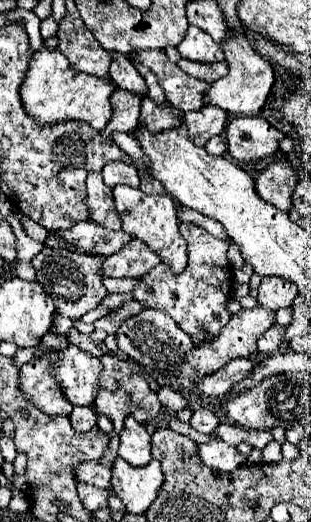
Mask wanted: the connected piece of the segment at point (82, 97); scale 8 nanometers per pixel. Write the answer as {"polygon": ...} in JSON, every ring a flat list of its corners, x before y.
{"polygon":[[42,49,32,55,26,79,20,85,20,97,22,105,26,107,26,113,40,125,48,127,54,123,64,121,84,121,96,131,104,129,110,119,110,93,114,91,114,85,106,79,90,77,86,73,78,73,72,67,68,67,64,55,54,49]]}

